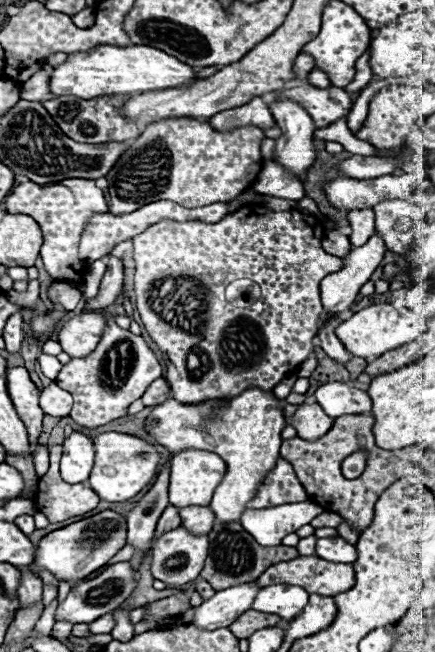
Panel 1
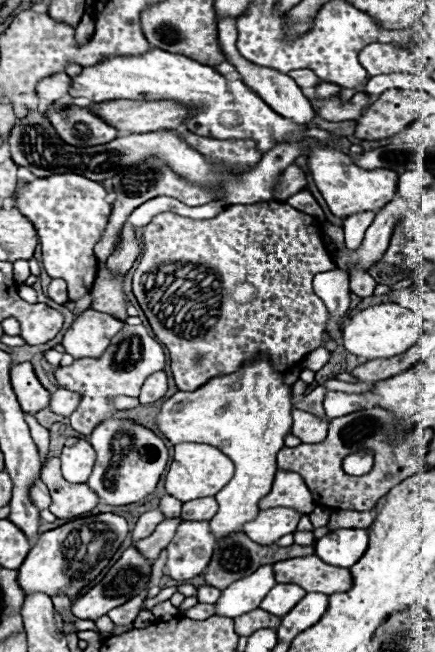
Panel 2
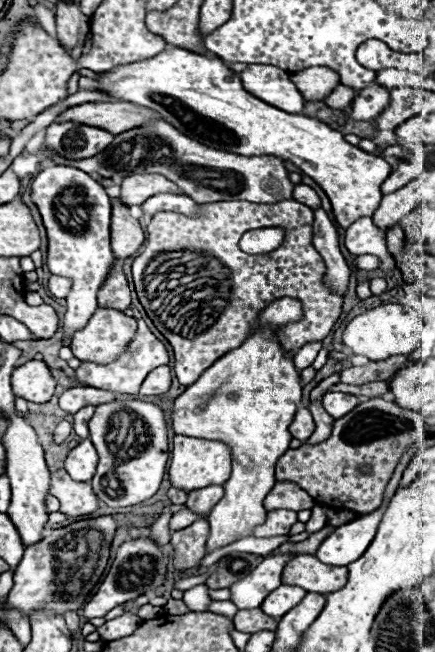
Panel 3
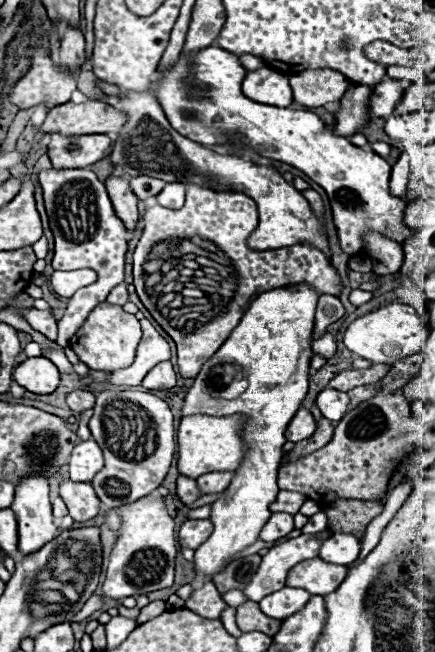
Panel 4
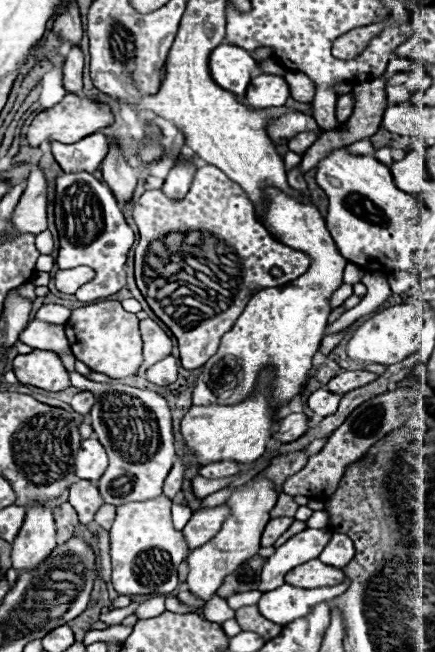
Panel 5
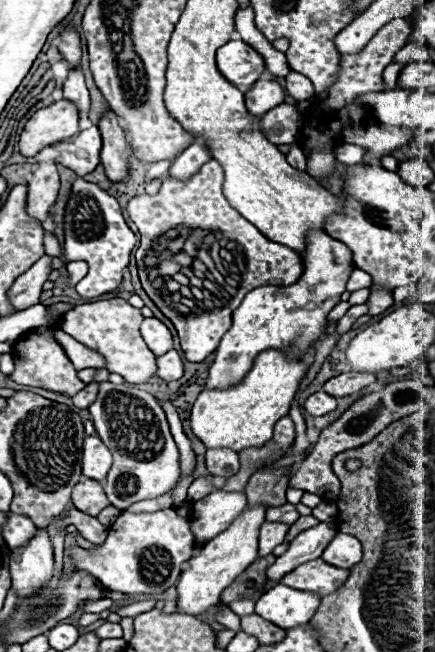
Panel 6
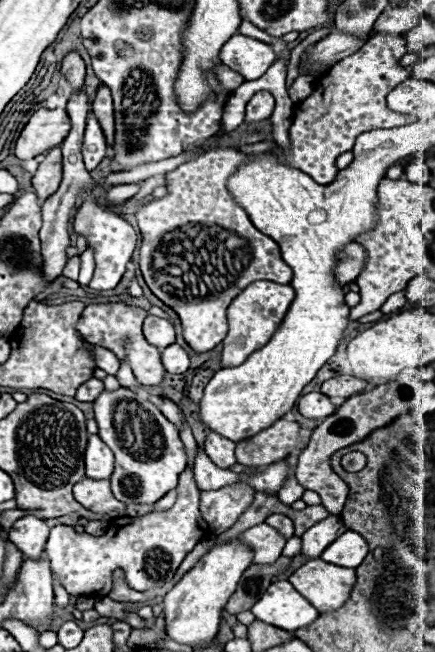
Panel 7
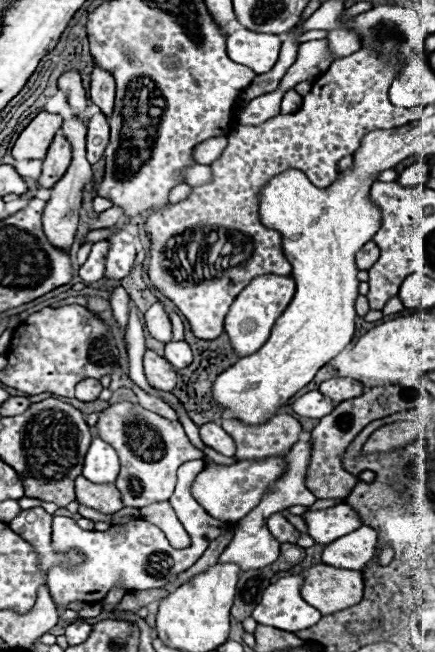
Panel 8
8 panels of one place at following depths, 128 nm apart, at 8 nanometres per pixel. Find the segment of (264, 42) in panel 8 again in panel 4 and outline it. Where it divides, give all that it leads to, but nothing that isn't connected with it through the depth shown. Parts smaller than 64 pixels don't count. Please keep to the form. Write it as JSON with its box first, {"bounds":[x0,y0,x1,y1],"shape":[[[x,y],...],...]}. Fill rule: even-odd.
{"bounds":[150,46,410,256],"shape":[[[208,46],[192,54],[180,54],[176,64],[150,82],[150,90],[154,90],[166,118],[182,136],[204,146],[222,146],[238,134],[246,138],[246,150],[258,152],[270,160],[286,162],[318,182],[332,202],[334,224],[346,254],[354,256],[364,252],[364,230],[382,232],[400,244],[410,238],[410,228],[402,224],[406,204],[388,192],[390,166],[382,156],[354,146],[344,136],[334,136],[314,112],[266,106],[246,98],[242,92],[244,76],[246,70],[240,66],[238,56]],[[188,82],[196,88],[198,96],[192,96]]]}

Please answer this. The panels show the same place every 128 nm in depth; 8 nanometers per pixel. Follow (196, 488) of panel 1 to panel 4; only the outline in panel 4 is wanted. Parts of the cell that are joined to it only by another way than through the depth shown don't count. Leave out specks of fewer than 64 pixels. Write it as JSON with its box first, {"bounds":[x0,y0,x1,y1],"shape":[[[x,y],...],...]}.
{"bounds":[178,416,244,480],"shape":[[[190,416],[178,426],[178,472],[180,476],[192,476],[194,480],[208,472],[234,472],[244,456],[244,442],[238,436],[242,424],[240,416],[212,418],[212,416]]]}

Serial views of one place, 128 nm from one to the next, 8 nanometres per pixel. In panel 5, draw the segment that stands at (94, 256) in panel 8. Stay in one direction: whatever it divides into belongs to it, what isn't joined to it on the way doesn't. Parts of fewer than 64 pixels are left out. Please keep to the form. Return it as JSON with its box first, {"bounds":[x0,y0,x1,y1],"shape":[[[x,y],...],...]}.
{"bounds":[54,266,94,294],"shape":[[[76,266],[70,270],[58,270],[54,274],[54,282],[56,288],[64,294],[74,294],[82,284],[86,284],[86,280],[94,278],[94,270],[88,266]]]}

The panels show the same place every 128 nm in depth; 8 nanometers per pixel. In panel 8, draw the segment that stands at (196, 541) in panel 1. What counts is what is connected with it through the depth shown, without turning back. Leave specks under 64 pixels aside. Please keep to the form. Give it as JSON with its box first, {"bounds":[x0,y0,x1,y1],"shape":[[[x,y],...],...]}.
{"bounds":[192,458,286,522],"shape":[[[268,458],[268,460],[238,460],[232,466],[220,466],[210,464],[206,466],[192,484],[192,496],[198,500],[198,504],[204,506],[204,510],[222,522],[238,522],[242,516],[246,516],[250,510],[254,510],[262,498],[262,494],[268,490],[272,482],[276,482],[282,472],[286,470],[284,458]]]}

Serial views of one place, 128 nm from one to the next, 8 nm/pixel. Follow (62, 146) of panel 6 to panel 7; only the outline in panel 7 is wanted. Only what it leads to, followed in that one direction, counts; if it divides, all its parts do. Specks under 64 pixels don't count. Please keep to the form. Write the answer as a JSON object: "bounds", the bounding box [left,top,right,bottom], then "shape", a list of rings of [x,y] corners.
{"bounds":[82,118,106,170],"shape":[[[90,118],[82,140],[82,160],[88,170],[94,170],[102,162],[102,158],[106,158],[106,140],[98,120]]]}

